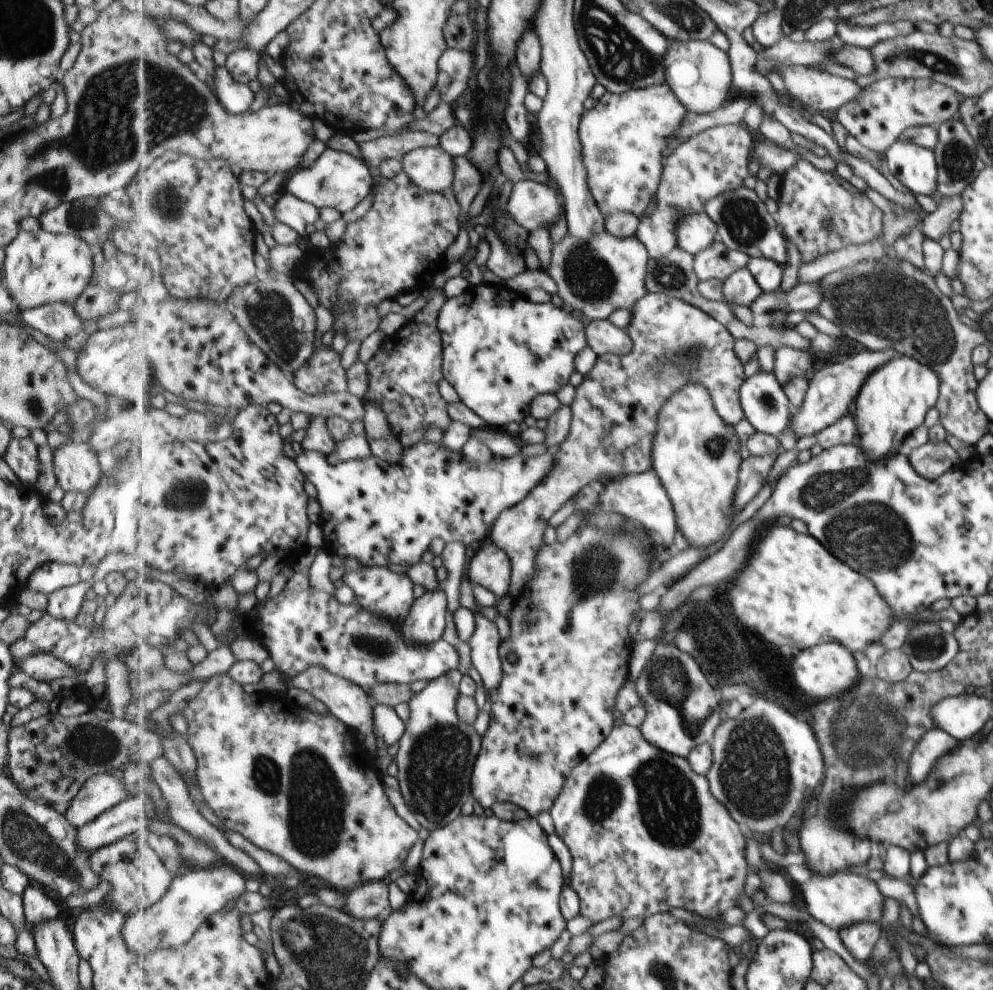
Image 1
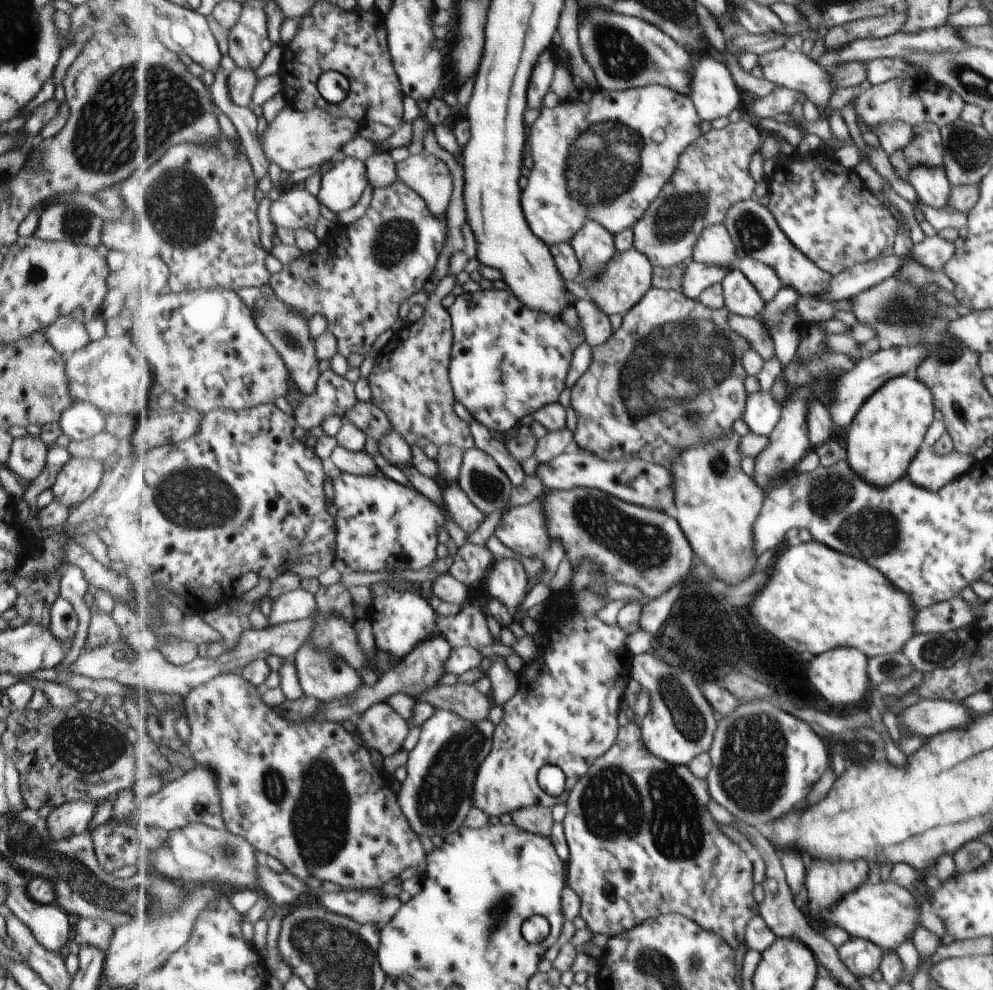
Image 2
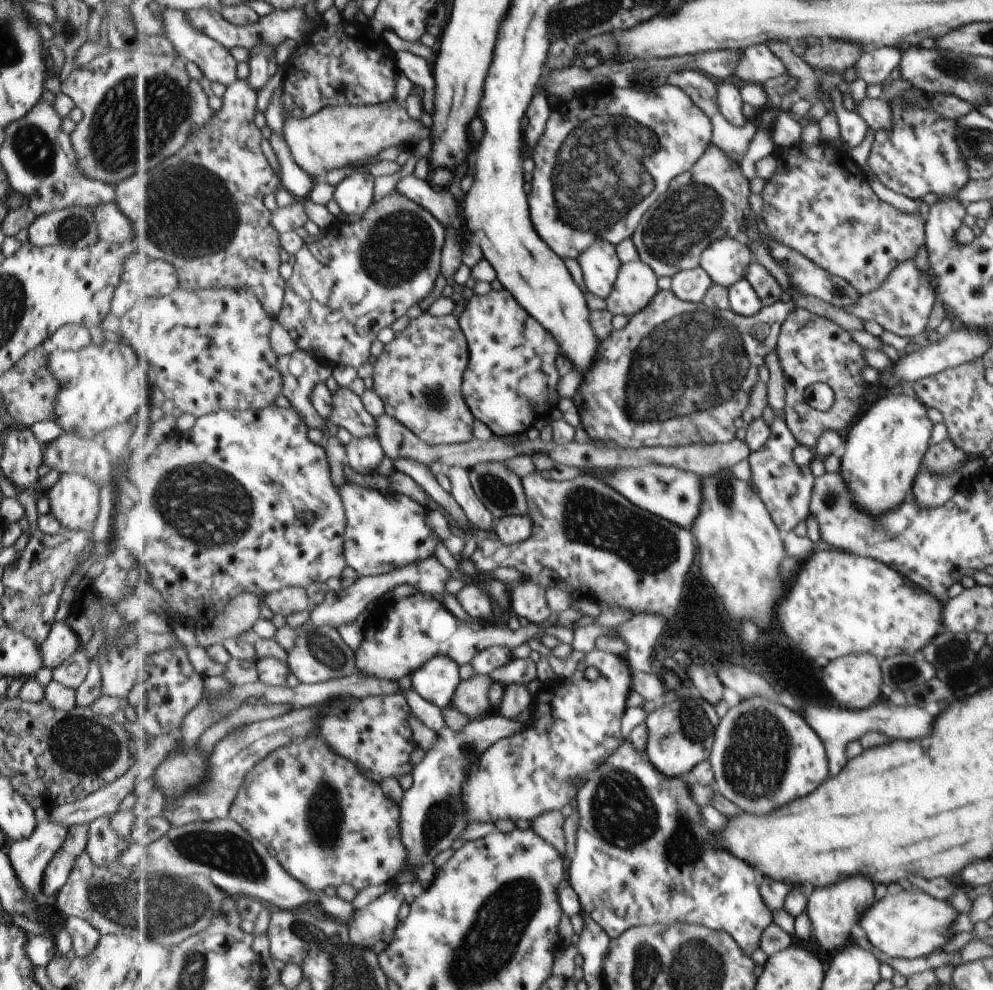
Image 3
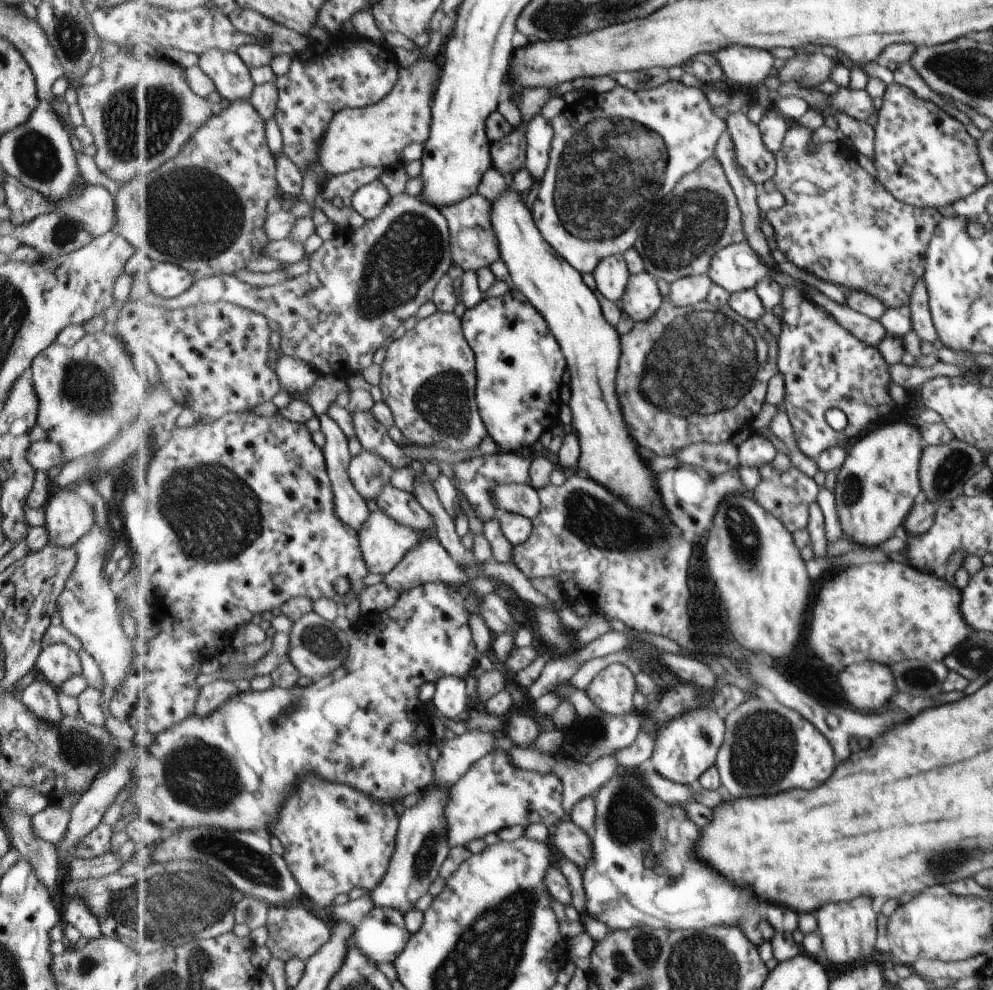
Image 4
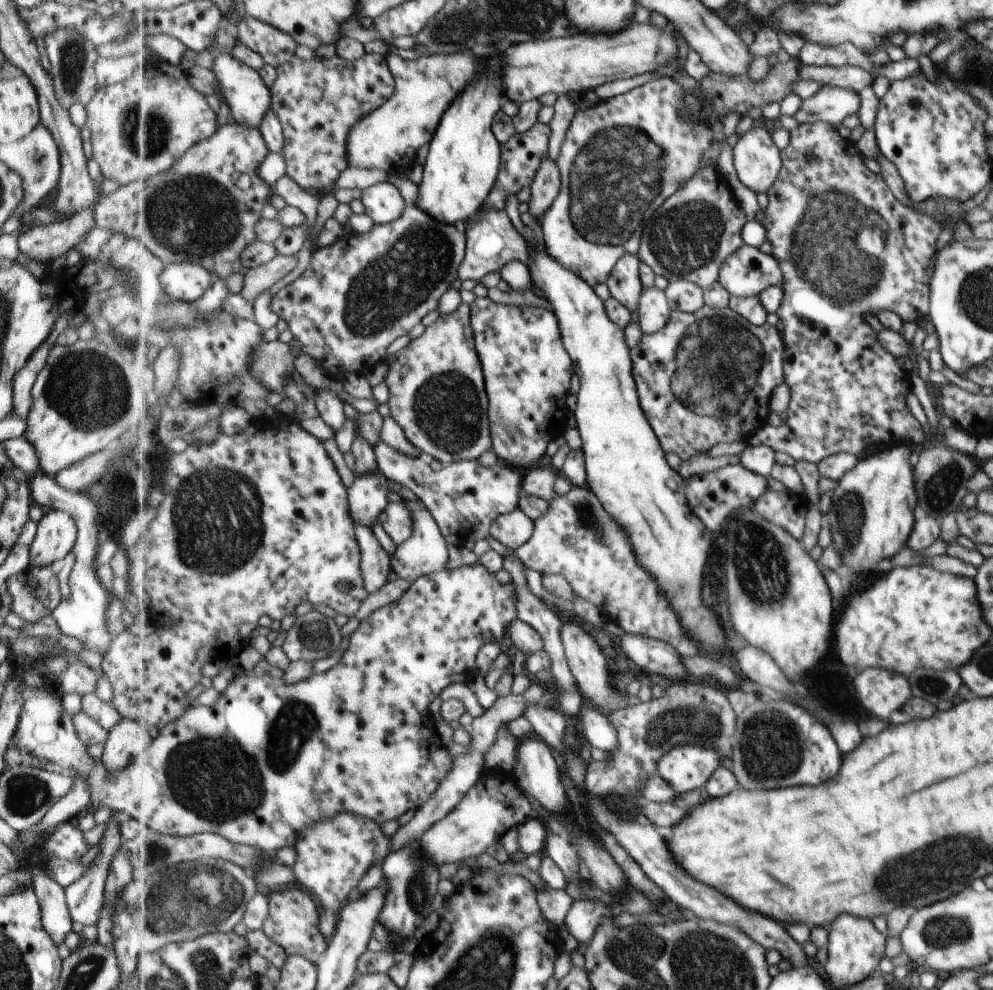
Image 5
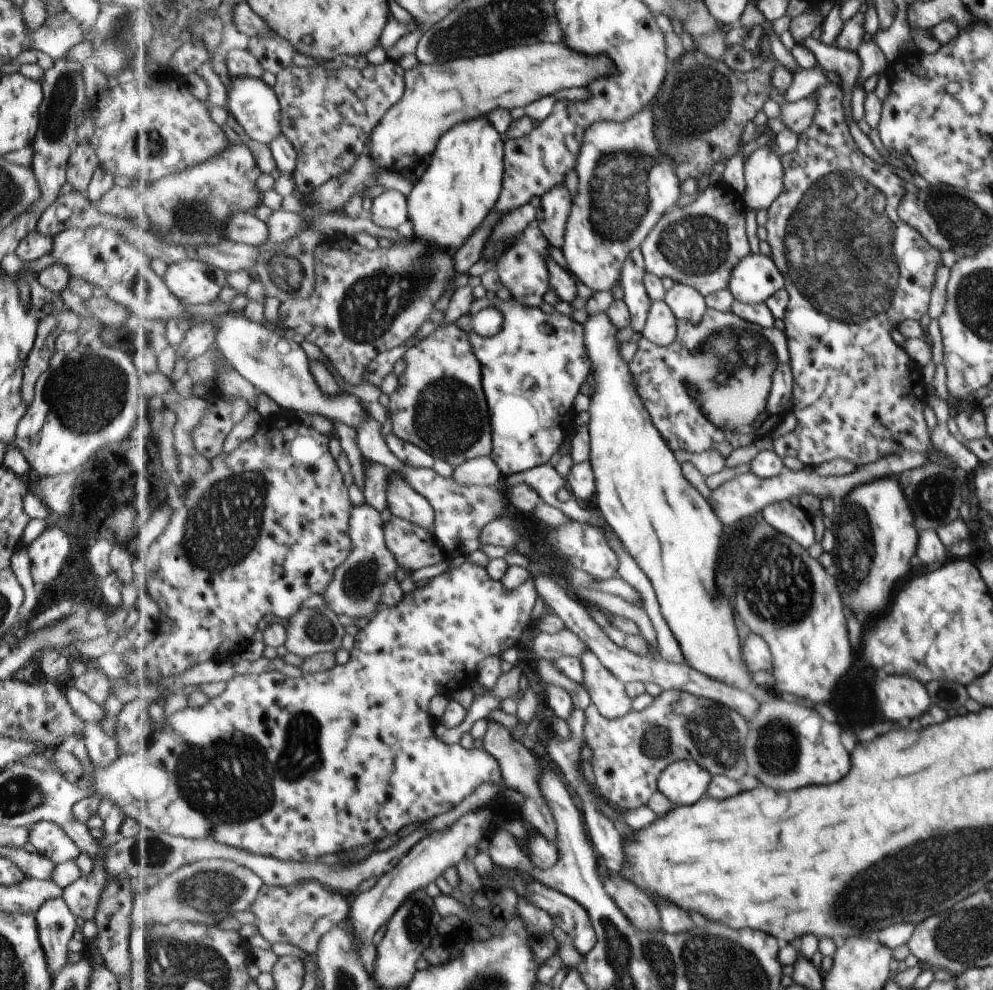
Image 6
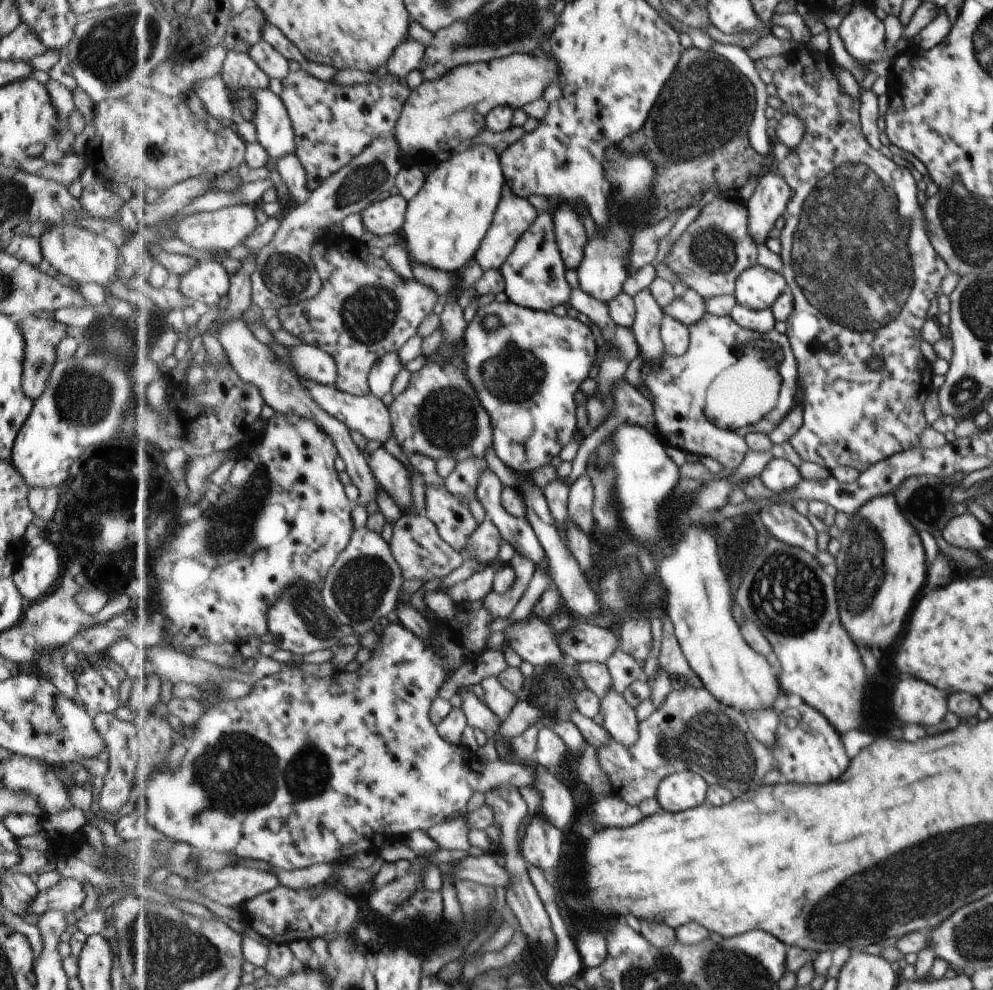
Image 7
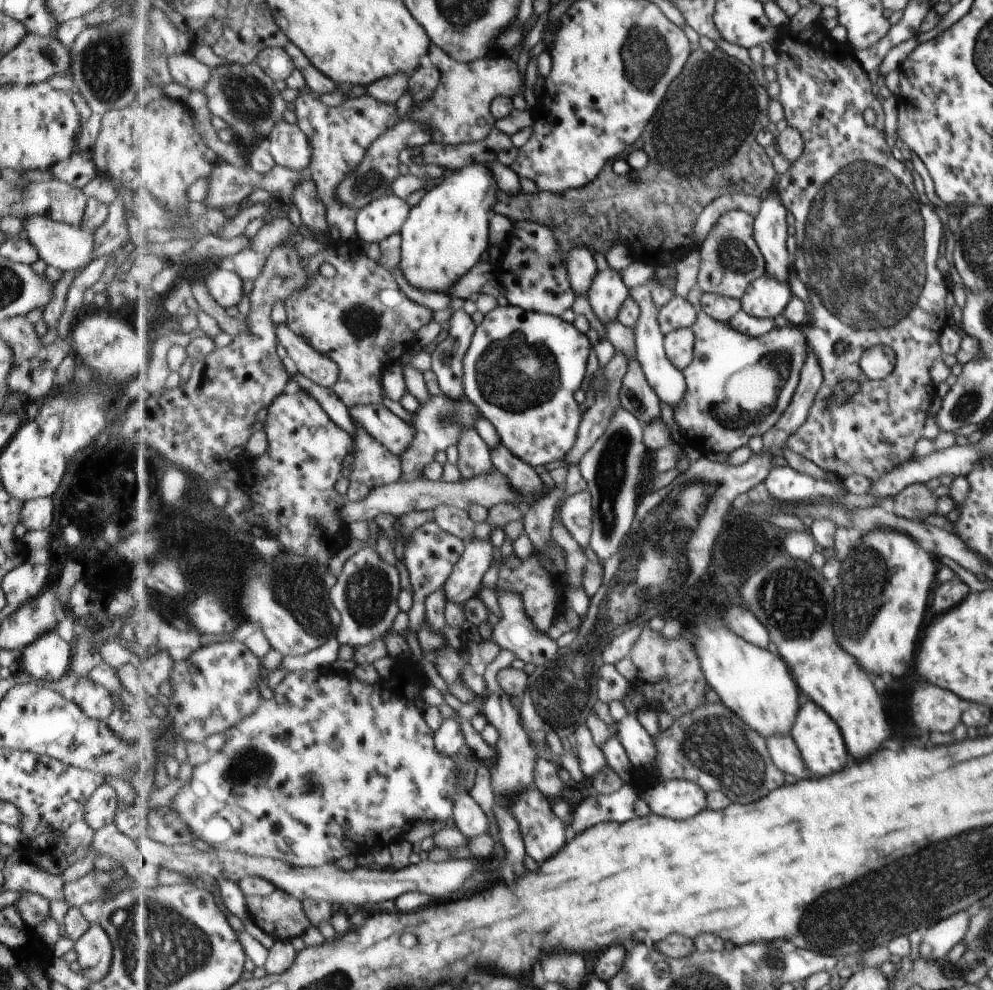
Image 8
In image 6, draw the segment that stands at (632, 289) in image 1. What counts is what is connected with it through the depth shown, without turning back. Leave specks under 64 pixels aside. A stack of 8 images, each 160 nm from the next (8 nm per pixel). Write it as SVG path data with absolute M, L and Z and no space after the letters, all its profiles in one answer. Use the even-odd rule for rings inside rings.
M655 301L648 316L643 336L659 346L672 345L677 340L678 318L666 301Z

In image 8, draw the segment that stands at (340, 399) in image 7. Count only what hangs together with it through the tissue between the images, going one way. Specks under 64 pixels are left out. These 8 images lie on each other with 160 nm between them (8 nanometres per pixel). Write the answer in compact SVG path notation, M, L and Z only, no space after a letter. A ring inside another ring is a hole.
M361 404L348 408L348 412L356 426L369 431L393 454L401 456L416 435L411 423L401 420L383 404Z

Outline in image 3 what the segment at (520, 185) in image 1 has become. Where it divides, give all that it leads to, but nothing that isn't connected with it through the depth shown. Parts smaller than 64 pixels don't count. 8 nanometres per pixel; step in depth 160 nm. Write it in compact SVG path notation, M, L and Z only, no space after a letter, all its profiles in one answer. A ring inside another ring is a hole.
M667 84L651 92L602 85L597 90L577 95L571 102L562 100L557 106L553 107L545 134L532 156L534 169L529 176L532 188L528 194L528 201L533 216L532 221L537 224L537 232L561 258L577 260L598 242L599 236L603 236L603 240L616 247L623 241L632 239L637 226L643 220L643 216L649 210L653 210L653 206L657 206L657 202L661 202L661 198L667 194L675 178L691 170L704 157L708 146L713 144L713 131L714 126L709 115L705 114L705 111L693 102L686 90L677 85Z

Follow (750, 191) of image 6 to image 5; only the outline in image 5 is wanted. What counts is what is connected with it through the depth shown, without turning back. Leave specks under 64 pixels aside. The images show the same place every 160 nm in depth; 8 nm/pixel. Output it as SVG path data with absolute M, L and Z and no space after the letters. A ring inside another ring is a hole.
M752 126L734 143L734 164L747 189L767 194L780 178L784 160L770 131Z

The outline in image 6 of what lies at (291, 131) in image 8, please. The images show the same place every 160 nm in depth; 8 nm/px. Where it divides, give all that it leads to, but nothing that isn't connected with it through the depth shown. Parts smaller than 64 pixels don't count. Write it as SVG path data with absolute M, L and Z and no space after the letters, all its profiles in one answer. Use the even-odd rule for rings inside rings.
M233 75L227 84L227 98L229 98L228 110L243 127L246 137L270 146L275 136L281 134L281 106L275 87L265 84L261 78Z

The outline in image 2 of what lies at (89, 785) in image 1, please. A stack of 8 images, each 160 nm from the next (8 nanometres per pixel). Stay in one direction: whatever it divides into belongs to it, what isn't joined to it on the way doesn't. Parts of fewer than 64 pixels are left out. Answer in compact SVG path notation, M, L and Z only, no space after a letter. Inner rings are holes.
M75 801L60 804L55 807L45 818L47 834L53 841L60 838L78 835L88 827L89 821L96 812L96 801Z

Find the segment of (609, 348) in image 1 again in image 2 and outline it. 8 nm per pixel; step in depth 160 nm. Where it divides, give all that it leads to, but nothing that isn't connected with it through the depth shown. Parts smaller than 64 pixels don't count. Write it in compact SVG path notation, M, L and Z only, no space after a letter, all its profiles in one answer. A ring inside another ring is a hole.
M578 299L574 308L585 335L585 342L592 347L607 342L613 336L614 328L610 316L605 314L593 299Z

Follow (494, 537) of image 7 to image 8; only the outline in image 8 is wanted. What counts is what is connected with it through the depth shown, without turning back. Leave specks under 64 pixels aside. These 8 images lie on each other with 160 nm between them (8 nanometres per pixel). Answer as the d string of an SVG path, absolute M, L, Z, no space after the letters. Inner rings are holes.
M473 538L446 582L448 602L464 604L482 588L484 578L493 562L493 544Z

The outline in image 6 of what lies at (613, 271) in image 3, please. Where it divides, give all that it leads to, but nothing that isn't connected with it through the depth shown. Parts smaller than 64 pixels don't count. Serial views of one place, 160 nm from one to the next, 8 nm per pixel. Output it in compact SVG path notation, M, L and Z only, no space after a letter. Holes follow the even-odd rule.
M641 248L635 249L624 262L620 284L624 288L623 300L632 312L632 330L641 334L648 324L648 316L654 303L644 281L647 273L644 252Z

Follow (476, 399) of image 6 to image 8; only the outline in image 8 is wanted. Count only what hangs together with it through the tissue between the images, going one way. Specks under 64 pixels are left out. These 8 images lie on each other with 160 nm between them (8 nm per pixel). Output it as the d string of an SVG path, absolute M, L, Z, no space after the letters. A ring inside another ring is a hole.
M441 393L431 396L429 400L411 413L411 426L415 428L416 435L410 447L400 456L402 458L403 476L401 481L413 482L419 479L430 462L435 461L435 454L438 450L447 450L450 446L457 445L460 436L465 428L476 428L477 416L481 412L471 400L455 402L447 394Z

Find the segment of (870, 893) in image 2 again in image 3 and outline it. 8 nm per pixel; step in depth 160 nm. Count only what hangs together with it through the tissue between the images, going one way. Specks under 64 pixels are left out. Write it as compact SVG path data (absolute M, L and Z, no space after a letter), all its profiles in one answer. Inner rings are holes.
M922 890L888 894L874 902L862 915L858 925L867 940L891 958L921 958L939 951L954 936L951 924L959 913L945 900L937 900Z

